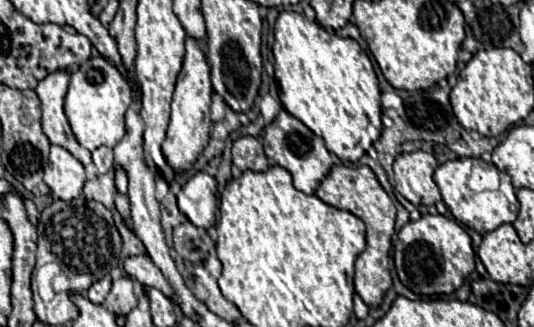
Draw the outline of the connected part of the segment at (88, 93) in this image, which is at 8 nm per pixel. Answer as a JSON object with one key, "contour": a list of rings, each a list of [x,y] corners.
{"contour":[[[97,55],[85,61],[73,75],[65,95],[65,115],[81,147],[93,151],[101,145],[115,147],[125,135],[125,113],[133,101],[133,91],[127,79],[109,63],[109,59]]]}

